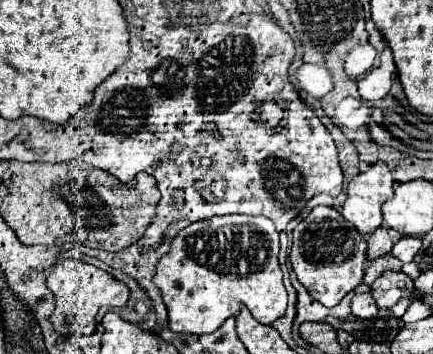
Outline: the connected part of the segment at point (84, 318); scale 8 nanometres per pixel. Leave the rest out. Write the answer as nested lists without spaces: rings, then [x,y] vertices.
[[[66,258],[62,262],[56,262],[46,270],[46,286],[54,294],[56,310],[50,316],[50,322],[54,324],[54,330],[62,336],[70,334],[92,334],[96,328],[96,314],[102,306],[124,306],[128,302],[128,286],[124,282],[118,282],[108,272],[74,260]]]

